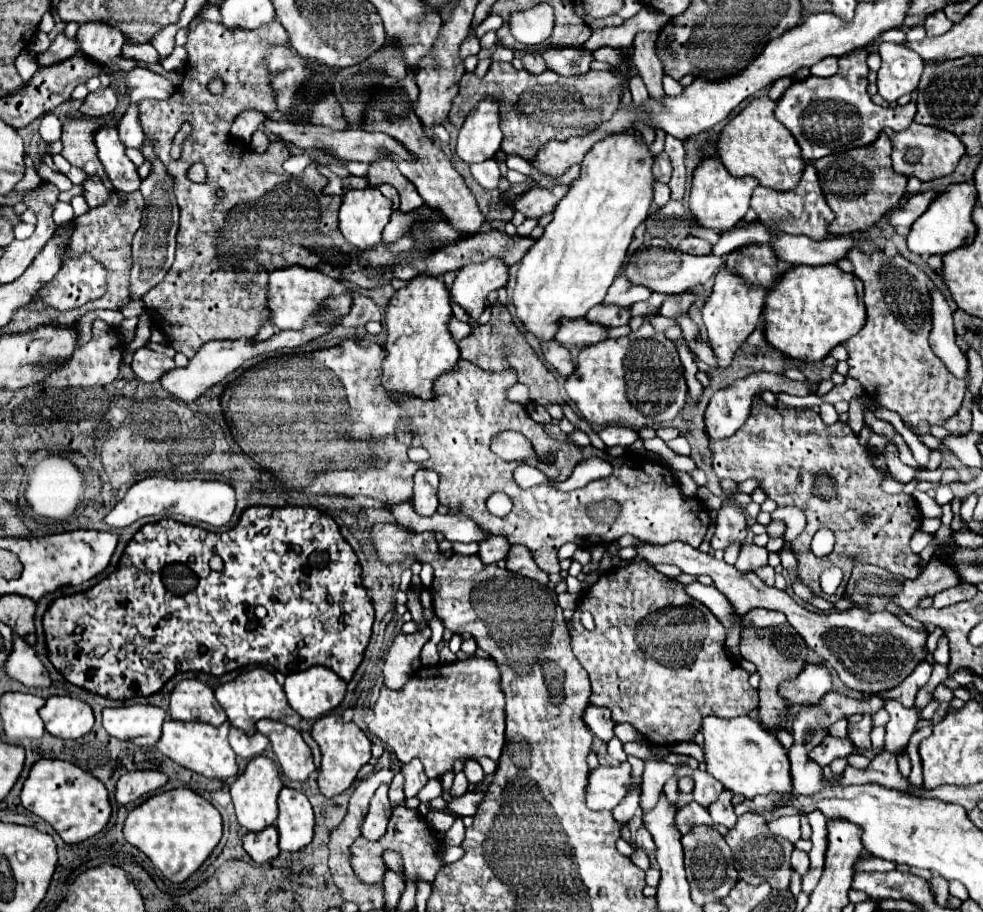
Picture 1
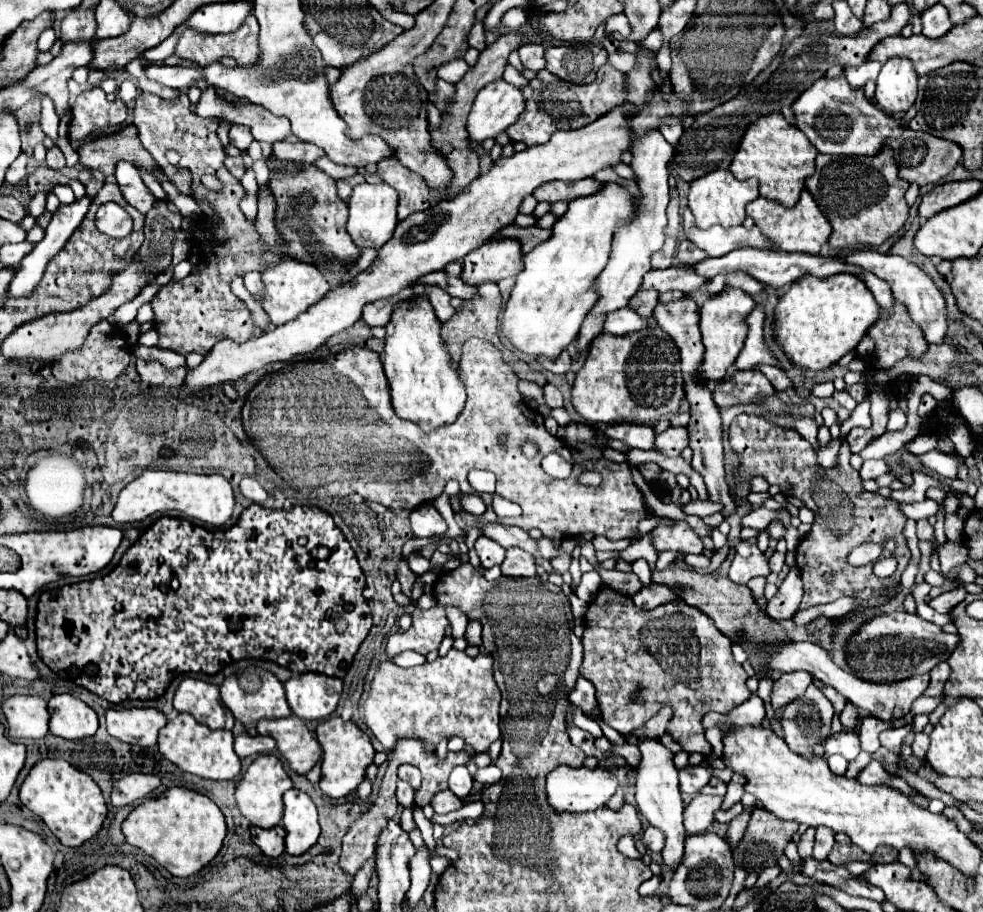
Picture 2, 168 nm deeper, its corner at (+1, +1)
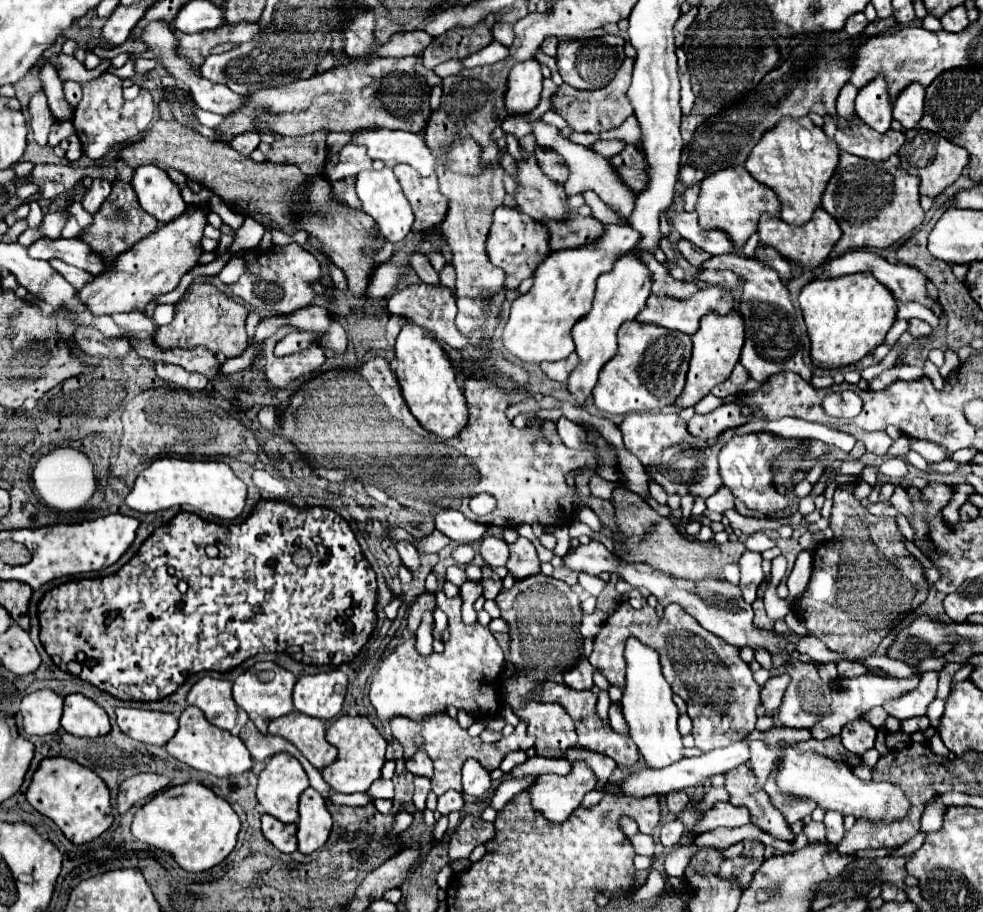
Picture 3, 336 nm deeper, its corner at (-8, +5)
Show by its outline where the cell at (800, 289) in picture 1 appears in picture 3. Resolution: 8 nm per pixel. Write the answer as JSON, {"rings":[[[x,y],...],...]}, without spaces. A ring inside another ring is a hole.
{"rings":[[[872,274],[816,278],[802,288],[798,302],[810,340],[810,360],[818,368],[842,368],[862,360],[884,342],[898,308],[890,290]]]}

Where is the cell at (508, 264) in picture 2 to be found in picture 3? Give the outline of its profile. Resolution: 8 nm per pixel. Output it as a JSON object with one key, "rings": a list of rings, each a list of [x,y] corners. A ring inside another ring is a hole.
{"rings":[[[500,206],[494,210],[486,240],[486,252],[490,262],[506,272],[506,288],[514,290],[524,278],[530,278],[534,274],[538,262],[542,262],[542,258],[546,258],[546,254],[550,252],[550,248],[546,246],[546,226],[532,218],[526,218],[526,214],[518,208]]]}

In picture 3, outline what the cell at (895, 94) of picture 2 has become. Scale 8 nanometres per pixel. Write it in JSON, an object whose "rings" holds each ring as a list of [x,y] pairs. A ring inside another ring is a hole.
{"rings":[[[918,82],[908,84],[894,100],[894,118],[904,128],[914,128],[924,112],[924,86]]]}

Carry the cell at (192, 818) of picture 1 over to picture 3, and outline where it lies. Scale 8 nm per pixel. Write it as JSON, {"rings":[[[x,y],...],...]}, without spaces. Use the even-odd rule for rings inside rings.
{"rings":[[[198,782],[172,786],[144,804],[132,822],[132,834],[170,856],[188,872],[204,872],[220,864],[236,846],[240,830],[238,814],[232,806]]]}

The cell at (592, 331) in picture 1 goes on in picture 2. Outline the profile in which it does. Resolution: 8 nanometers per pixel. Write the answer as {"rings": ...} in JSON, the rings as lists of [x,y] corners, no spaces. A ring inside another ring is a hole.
{"rings":[[[627,306],[627,308],[607,314],[603,330],[621,336],[621,334],[629,334],[635,330],[645,330],[645,328],[647,328],[647,320],[643,316],[639,316],[631,306]]]}

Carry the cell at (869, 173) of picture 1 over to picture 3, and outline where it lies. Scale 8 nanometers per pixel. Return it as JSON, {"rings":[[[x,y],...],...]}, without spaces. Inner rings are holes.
{"rings":[[[842,152],[838,168],[822,194],[822,208],[834,216],[842,228],[842,238],[834,246],[836,254],[862,246],[888,248],[910,234],[924,220],[918,198],[918,178],[906,174],[898,156],[874,162]]]}

